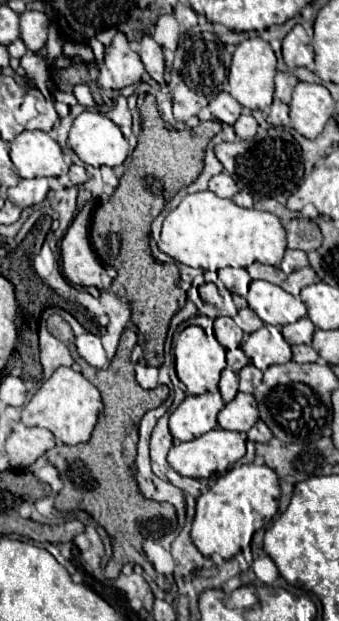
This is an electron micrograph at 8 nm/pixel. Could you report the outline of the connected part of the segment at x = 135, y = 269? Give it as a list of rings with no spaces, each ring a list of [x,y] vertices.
[[[139,94],[139,112],[141,112],[141,128],[143,130],[139,134],[137,148],[133,150],[131,166],[121,176],[119,186],[113,192],[111,200],[97,208],[95,218],[93,218],[93,226],[91,226],[91,244],[93,244],[93,250],[97,252],[97,256],[101,258],[101,262],[109,264],[117,270],[117,278],[113,280],[109,292],[113,292],[121,298],[127,298],[131,302],[131,320],[139,328],[139,332],[145,336],[145,342],[147,342],[145,344],[147,350],[143,350],[143,358],[151,366],[161,366],[163,364],[163,344],[165,344],[169,320],[179,310],[178,302],[183,292],[179,287],[177,266],[175,264],[161,264],[161,262],[153,260],[151,248],[149,248],[149,228],[151,228],[151,222],[157,218],[157,214],[165,208],[167,198],[175,196],[181,188],[187,188],[193,180],[197,180],[197,176],[203,170],[205,148],[207,148],[209,140],[217,132],[221,132],[221,124],[219,122],[201,122],[197,128],[179,132],[179,130],[167,126],[165,120],[159,116],[157,102],[151,94]]]

